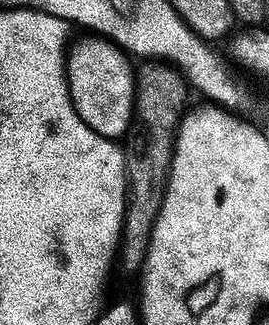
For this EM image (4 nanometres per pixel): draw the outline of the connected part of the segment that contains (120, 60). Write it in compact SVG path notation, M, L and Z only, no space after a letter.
M86 36L83 42L75 41L69 47L66 59L66 79L70 81L70 95L74 101L76 112L92 132L105 138L122 140L130 130L130 125L136 122L135 97L136 97L136 66L128 57L125 50L115 46L97 36Z

